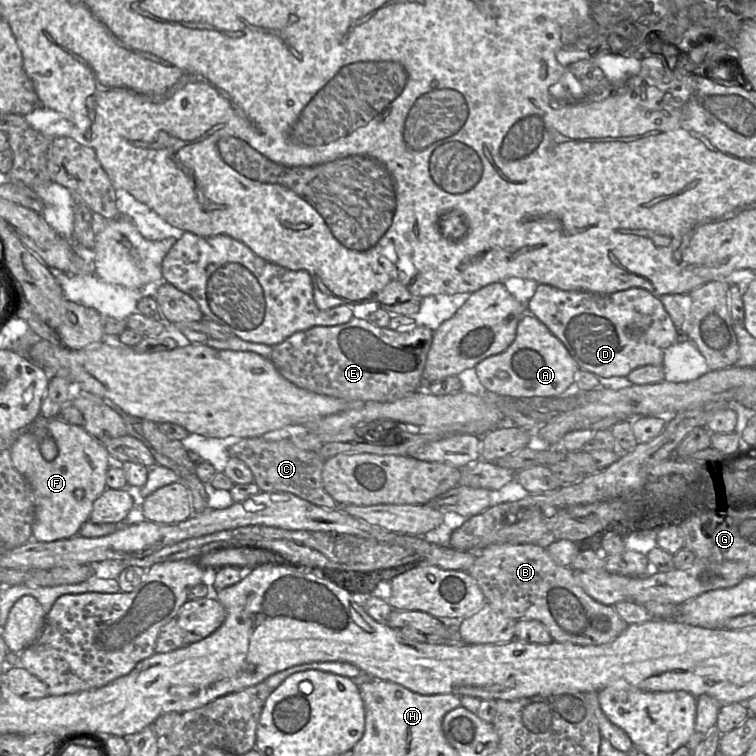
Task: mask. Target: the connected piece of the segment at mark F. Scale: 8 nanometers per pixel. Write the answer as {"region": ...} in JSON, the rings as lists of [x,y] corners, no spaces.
{"region":[[[59,417],[48,418],[48,431],[55,440],[58,454],[52,461],[43,458],[36,436],[27,430],[18,433],[10,448],[14,468],[29,482],[33,490],[35,519],[32,525],[32,539],[51,542],[67,539],[79,534],[82,525],[89,520],[94,501],[107,488],[106,473],[113,464],[104,444],[88,433],[82,426],[68,423]]]}

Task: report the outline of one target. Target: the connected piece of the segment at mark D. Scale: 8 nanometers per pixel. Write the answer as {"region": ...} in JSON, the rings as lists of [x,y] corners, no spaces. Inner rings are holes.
{"region":[[[538,284],[527,303],[527,312],[536,316],[564,344],[579,370],[595,374],[602,382],[623,382],[634,369],[645,365],[662,365],[666,349],[676,342],[678,328],[659,297],[633,287],[612,294],[566,291],[547,284]]]}

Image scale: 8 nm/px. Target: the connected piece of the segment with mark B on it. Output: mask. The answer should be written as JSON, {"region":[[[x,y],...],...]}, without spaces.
{"region":[[[493,544],[475,552],[475,561],[468,570],[481,588],[486,602],[516,621],[537,620],[543,623],[555,642],[582,646],[603,645],[616,639],[628,626],[614,606],[602,604],[589,596],[577,583],[571,567],[558,565],[548,552],[532,544]]]}

